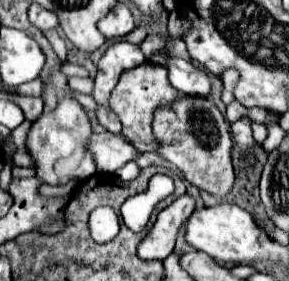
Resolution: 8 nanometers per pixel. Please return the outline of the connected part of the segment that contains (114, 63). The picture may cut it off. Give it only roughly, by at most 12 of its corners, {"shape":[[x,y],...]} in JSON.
{"shape":[[109,45],[97,65],[93,99],[107,105],[127,69],[145,63],[137,45]]}

